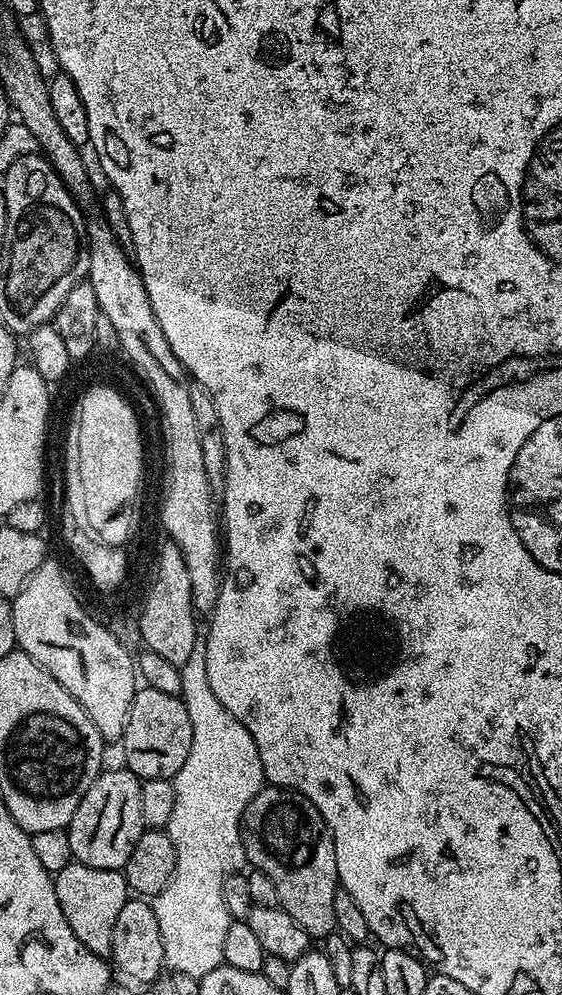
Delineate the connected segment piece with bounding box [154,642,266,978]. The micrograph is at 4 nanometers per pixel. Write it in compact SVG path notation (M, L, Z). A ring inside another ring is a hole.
M198 642L190 658L179 669L182 674L180 699L190 714L190 754L182 762L182 770L172 780L174 786L174 814L166 829L177 854L177 866L169 884L154 897L154 907L158 918L158 930L170 934L170 944L176 948L188 948L188 960L193 976L199 978L210 974L210 970L224 963L222 945L226 943L226 930L232 924L232 915L226 910L226 898L222 898L222 886L226 878L245 867L244 844L240 840L240 819L250 801L265 787L262 758L258 758L258 746L250 738L250 730L218 702L214 690L210 690L210 678L206 674L206 646Z

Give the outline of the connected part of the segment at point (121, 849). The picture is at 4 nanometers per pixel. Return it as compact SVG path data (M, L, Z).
M119 767L101 771L90 790L86 790L82 802L78 802L78 810L74 810L74 818L68 823L66 831L75 863L102 870L123 869L139 836L146 830L140 797L142 781L127 767Z

